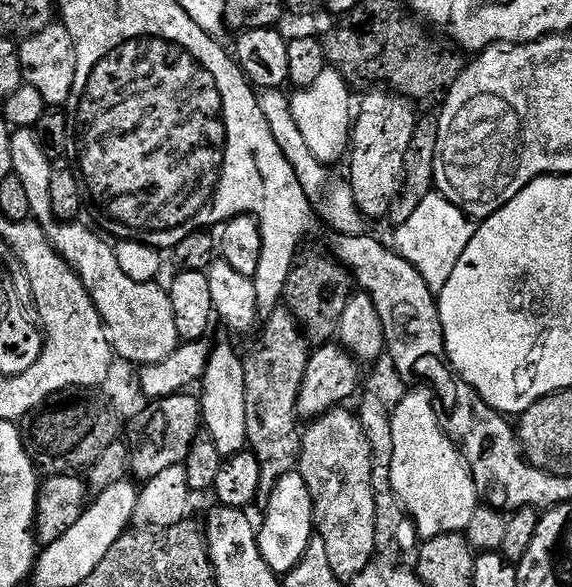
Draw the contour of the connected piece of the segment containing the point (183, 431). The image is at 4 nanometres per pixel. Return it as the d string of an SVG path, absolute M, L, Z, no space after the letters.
M191 392L156 398L148 406L151 407L147 410L147 423L143 426L147 435L143 438L143 448L139 454L137 452L137 474L139 470L143 480L150 480L153 476L165 472L165 468L184 465L205 422L205 407Z

